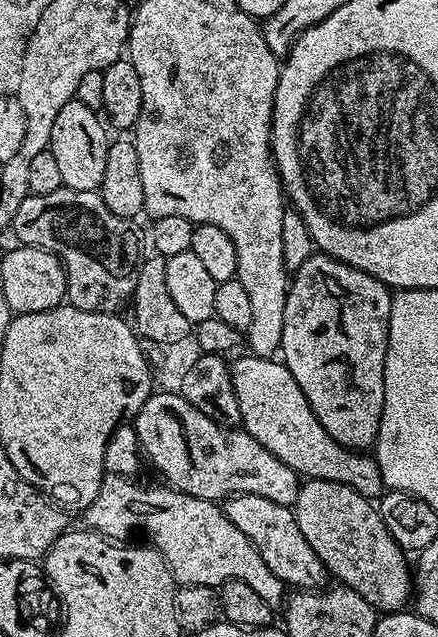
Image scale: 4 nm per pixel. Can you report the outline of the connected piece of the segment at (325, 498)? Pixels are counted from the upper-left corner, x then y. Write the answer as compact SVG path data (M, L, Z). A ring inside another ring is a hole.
M308 479L301 484L298 491L294 512L298 519L298 528L302 535L306 535L306 543L314 547L318 559L322 559L329 574L339 584L358 591L358 595L362 595L362 599L366 599L366 603L373 605L381 614L395 613L403 610L407 601L409 604L414 593L414 573L410 568L409 558L405 550L394 543L390 531L386 531L386 523L382 523L379 508L369 498L363 497L349 485Z

